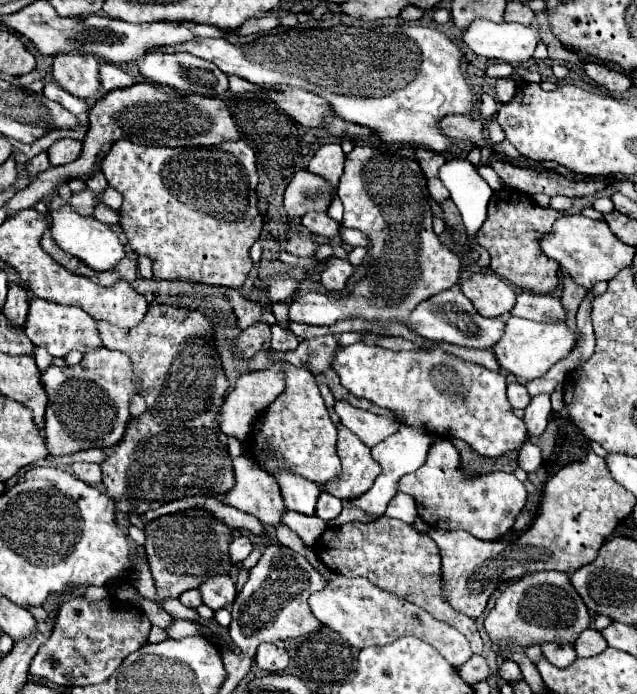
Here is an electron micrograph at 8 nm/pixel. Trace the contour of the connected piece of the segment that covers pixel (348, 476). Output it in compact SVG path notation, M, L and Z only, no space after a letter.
M338 425L338 457L342 461L342 473L336 483L328 485L326 491L338 499L356 499L364 495L378 473L380 465L370 457L370 447L366 447L350 429Z

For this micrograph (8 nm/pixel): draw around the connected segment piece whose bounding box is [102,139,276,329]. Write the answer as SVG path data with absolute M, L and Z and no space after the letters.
M120 139L102 159L102 173L108 185L122 193L124 203L118 209L120 225L134 253L144 255L152 261L152 271L156 279L200 281L200 283L186 283L194 291L220 289L212 285L234 287L234 289L226 289L226 297L236 317L238 329L246 329L258 321L264 321L268 325L276 323L274 313L268 307L252 303L236 291L244 285L254 265L250 261L248 251L258 241L262 231L262 217L256 209L256 185L258 185L256 155L242 139L210 145L210 147L180 147L180 149L146 147Z

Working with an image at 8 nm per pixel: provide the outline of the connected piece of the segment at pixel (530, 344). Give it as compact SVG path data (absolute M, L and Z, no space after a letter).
M510 317L506 323L504 337L496 343L494 355L498 363L512 375L520 379L520 383L526 383L530 379L542 377L554 363L564 359L576 345L578 331L570 329L566 321L524 321L522 317Z

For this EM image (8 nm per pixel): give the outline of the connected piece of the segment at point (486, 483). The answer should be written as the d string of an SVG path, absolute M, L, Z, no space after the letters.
M442 439L428 451L426 463L400 479L398 489L414 497L418 515L434 529L466 529L476 539L494 541L510 531L516 515L528 501L526 487L514 477L514 473L488 473L480 477L466 477L460 469L460 455L456 447Z

